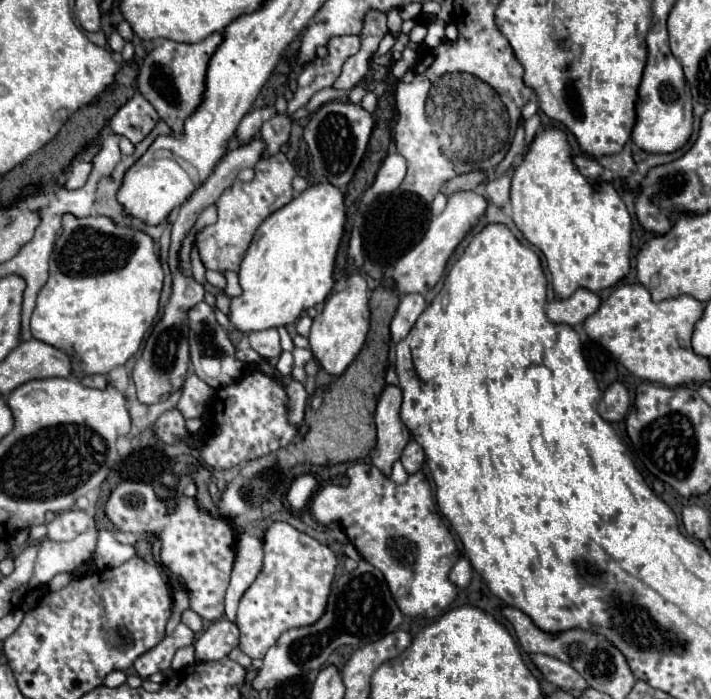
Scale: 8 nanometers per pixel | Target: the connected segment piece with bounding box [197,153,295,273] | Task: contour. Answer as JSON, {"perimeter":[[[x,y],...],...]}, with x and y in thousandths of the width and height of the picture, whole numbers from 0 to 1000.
{"perimeter":[[[381,222],[378,227],[367,227],[359,236],[359,253],[350,262],[331,259],[314,279],[305,285],[305,305],[308,313],[302,322],[291,322],[286,330],[277,333],[277,353],[283,373],[291,385],[316,391],[319,385],[333,388],[336,376],[361,330],[361,325],[390,299],[401,296],[412,285],[409,259],[415,253],[415,242],[409,230],[398,222]]]}

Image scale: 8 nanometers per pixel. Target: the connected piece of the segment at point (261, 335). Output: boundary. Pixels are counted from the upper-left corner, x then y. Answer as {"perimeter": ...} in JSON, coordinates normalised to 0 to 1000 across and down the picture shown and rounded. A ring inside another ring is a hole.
{"perimeter":[[[373,471],[373,474],[359,474],[347,479],[350,494],[370,508],[373,514],[390,514],[395,508],[395,494],[392,494],[392,476],[390,471]]]}

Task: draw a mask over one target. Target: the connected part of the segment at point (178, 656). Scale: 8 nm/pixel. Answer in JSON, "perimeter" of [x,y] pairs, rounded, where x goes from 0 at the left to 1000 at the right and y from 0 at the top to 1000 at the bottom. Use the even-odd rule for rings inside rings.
{"perimeter":[[[266,923],[266,926],[257,926],[257,928],[252,928],[252,931],[246,934],[241,954],[243,954],[246,960],[252,960],[252,957],[257,957],[257,954],[263,954],[263,951],[271,951],[271,948],[274,948],[274,934],[271,934],[271,926]]]}

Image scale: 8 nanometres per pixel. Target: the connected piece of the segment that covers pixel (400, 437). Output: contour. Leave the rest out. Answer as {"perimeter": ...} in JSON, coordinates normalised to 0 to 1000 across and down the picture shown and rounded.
{"perimeter":[[[541,551],[527,588],[530,639],[522,654],[525,665],[533,668],[541,680],[550,680],[553,662],[564,654],[567,639],[578,628],[575,614],[561,599],[561,585],[564,585],[564,557],[558,551]]]}

